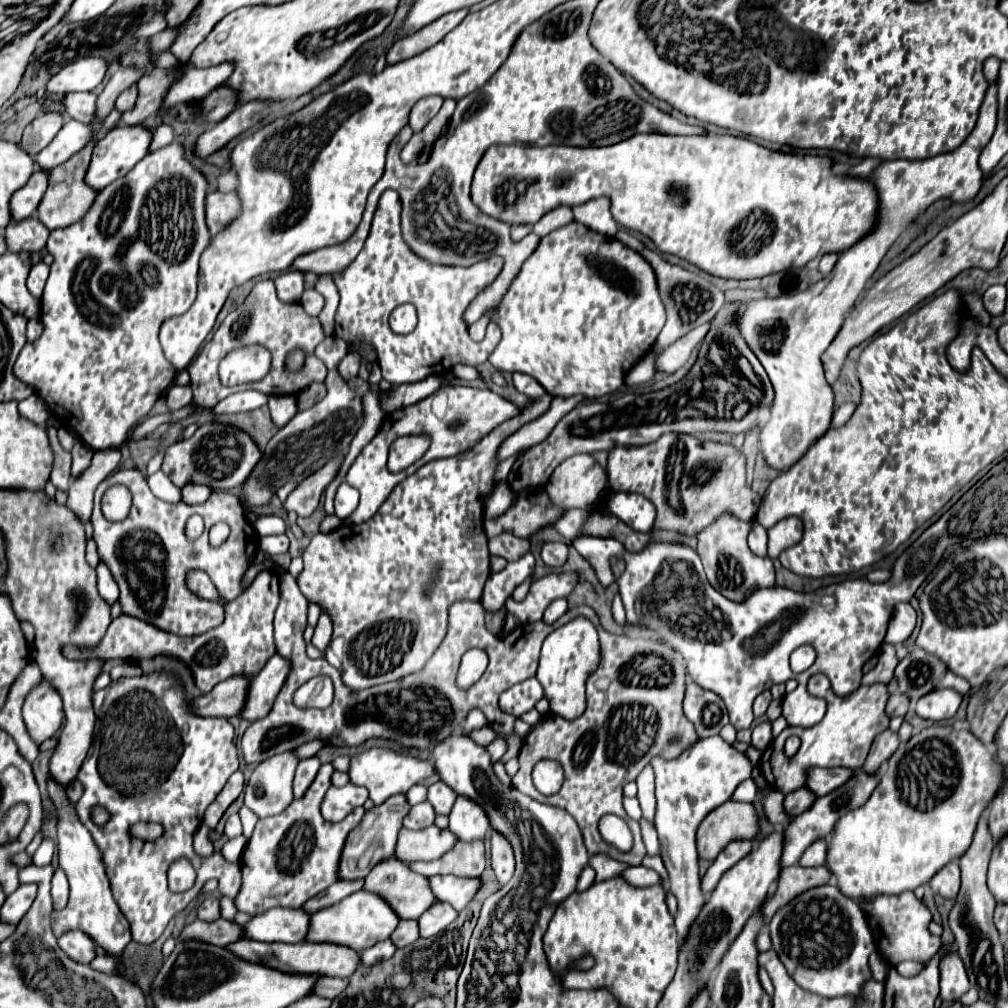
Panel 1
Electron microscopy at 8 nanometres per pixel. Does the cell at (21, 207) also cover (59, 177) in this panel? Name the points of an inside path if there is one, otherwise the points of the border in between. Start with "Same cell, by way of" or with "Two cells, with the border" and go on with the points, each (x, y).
Two cells, with the border (35, 216), (36, 210), (48, 187), (49, 172)

